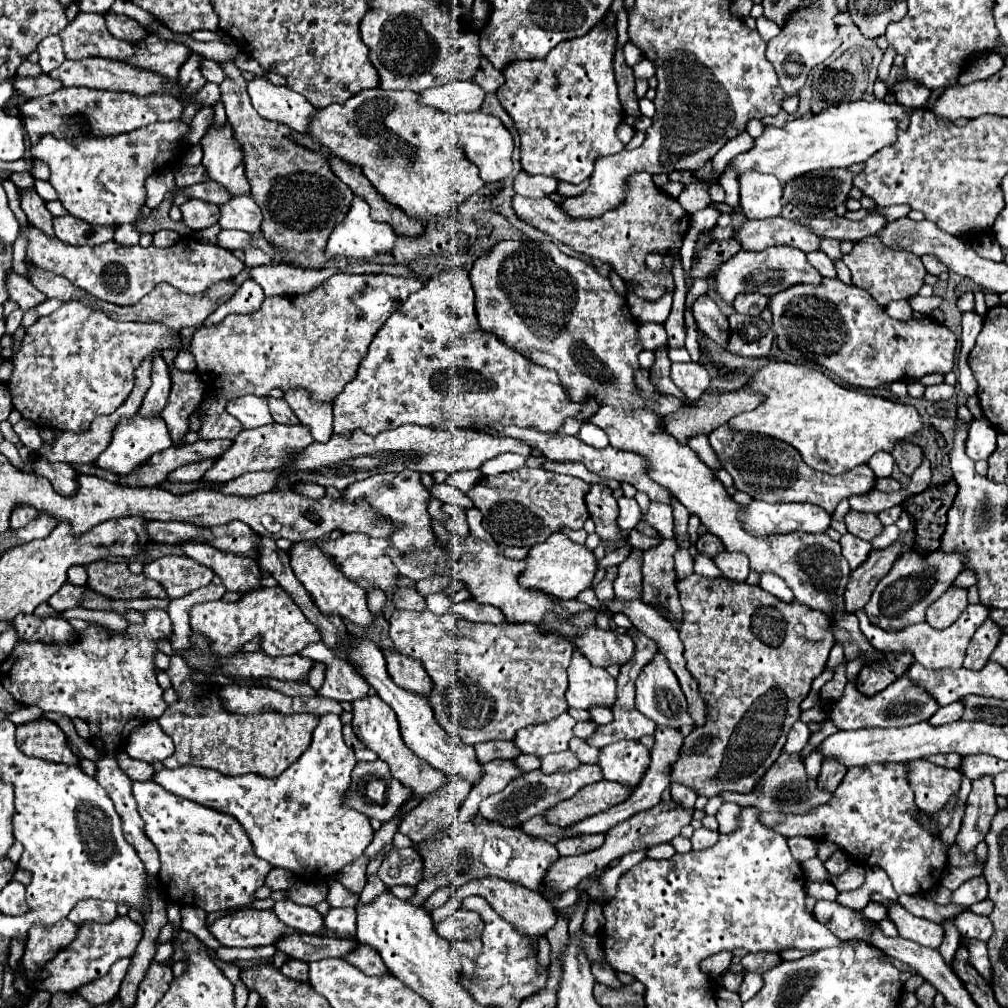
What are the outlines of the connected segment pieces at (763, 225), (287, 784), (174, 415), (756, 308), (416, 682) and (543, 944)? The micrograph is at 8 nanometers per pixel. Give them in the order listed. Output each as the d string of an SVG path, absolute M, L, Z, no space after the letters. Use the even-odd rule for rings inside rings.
M783 217L745 221L745 225L741 227L741 231L735 233L735 237L741 241L745 251L763 251L773 245L793 245L803 253L821 249L819 235Z
M335 713L321 715L321 721L313 731L311 747L277 779L265 779L261 775L225 777L213 769L179 767L179 769L163 769L161 773L155 773L153 781L179 797L233 815L245 829L247 837L251 839L255 855L269 861L273 867L289 869L299 877L329 877L335 875L341 867L345 867L353 859L357 859L357 855L361 855L367 849L367 845L373 841L373 833L375 833L369 825L369 819L363 813L343 807L345 791L349 789L351 783L351 771L357 765L357 761L353 749L349 749L343 741L341 727L343 725L339 715Z
M165 350L165 355L161 355L161 357L165 359L165 363L169 367L169 375L171 375L169 401L161 415L169 427L173 443L181 445L181 439L187 435L187 419L205 395L205 383L201 383L201 379L193 371L175 369L175 365L173 365L173 359L177 357L175 350Z
M739 293L733 301L733 307L737 313L743 315L759 315L767 305L765 295L757 295L757 293Z
M383 649L383 655L387 661L387 671L399 687L407 687L407 691L413 691L413 693L429 695L431 679L423 671L423 665L417 659L391 649Z
M545 936L539 938L538 946L539 967L548 968L550 965L551 947Z

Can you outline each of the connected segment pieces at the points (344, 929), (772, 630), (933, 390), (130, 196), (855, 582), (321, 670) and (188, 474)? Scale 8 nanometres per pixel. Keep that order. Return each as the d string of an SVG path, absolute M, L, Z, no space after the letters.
M343 907L343 909L329 909L329 913L323 917L323 923L327 929L333 929L337 933L345 935L355 935L357 925L355 925L355 909L353 907Z
M693 573L687 579L677 581L677 589L679 589L679 595L681 595L681 605L683 605L683 627L679 631L679 637L681 637L683 647L685 647L683 655L685 655L685 661L687 661L687 669L691 671L691 675L699 683L701 697L707 701L709 719L707 719L703 729L693 729L693 733L685 737L685 747L681 749L681 759L677 761L677 767L673 767L671 783L681 783L681 785L693 789L697 795L705 795L705 797L721 795L723 791L749 793L749 791L753 791L757 781L765 775L765 771L777 761L777 757L781 755L781 749L785 747L785 739L787 739L789 729L793 727L795 721L799 721L799 715L801 715L799 705L807 697L807 693L811 691L813 679L823 671L823 667L827 663L827 657L829 657L829 649L835 645L835 637L833 637L833 631L831 631L833 621L825 613L809 609L809 607L805 607L805 605L801 605L797 601L785 603L785 601L777 599L775 595L769 595L761 587L755 587L755 585L749 585L749 583L737 583L737 581L733 583L733 581L725 579L725 577L705 579L705 577L699 577L699 575Z
M947 383L941 385L931 385L925 389L925 399L927 401L947 401L953 395L953 387Z
M67 119L65 131L69 131L73 143L45 135L41 143L31 147L33 155L51 167L49 183L55 187L57 199L75 219L83 219L89 225L119 227L139 219L147 199L145 179L167 165L179 163L183 153L177 149L177 143L187 133L187 125L181 121L153 123L125 135L93 139L81 131L79 119Z
M893 543L883 551L873 551L865 559L865 563L861 563L861 567L851 571L849 583L845 587L845 613L855 613L857 609L865 607L871 591L889 573L899 551L901 543Z
M315 661L313 669L308 677L308 684L311 685L315 690L318 690L324 682L325 678L325 664Z
M209 457L209 459L203 459L203 461L197 461L197 463L189 463L189 465L183 465L179 467L177 471L173 471L173 475L169 475L169 479L175 479L175 481L185 481L185 483L191 483L195 479L203 479L205 471L213 465L217 457Z

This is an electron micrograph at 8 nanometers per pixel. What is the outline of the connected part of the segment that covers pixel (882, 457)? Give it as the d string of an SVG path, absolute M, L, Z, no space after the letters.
M883 451L873 455L869 461L867 461L869 469L877 475L877 477L889 477L891 475L891 469L893 469L893 457L891 455L885 455Z

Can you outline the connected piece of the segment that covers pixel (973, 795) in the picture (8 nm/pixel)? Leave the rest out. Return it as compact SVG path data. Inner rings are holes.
M991 775L975 779L971 781L971 785L973 789L967 799L963 825L961 825L961 831L957 833L957 847L961 853L973 851L977 843L985 839L991 819L999 809L995 803L995 789L993 789Z

